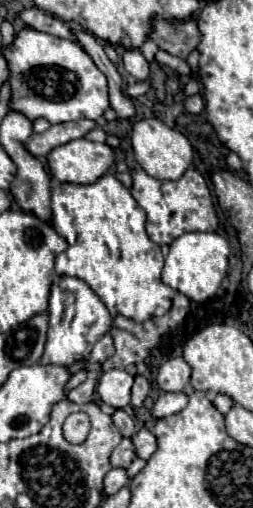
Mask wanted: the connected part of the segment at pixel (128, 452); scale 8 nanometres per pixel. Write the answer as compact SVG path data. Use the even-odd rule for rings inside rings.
M123 438L121 444L111 454L111 466L113 468L127 468L135 460L135 448L129 438Z

